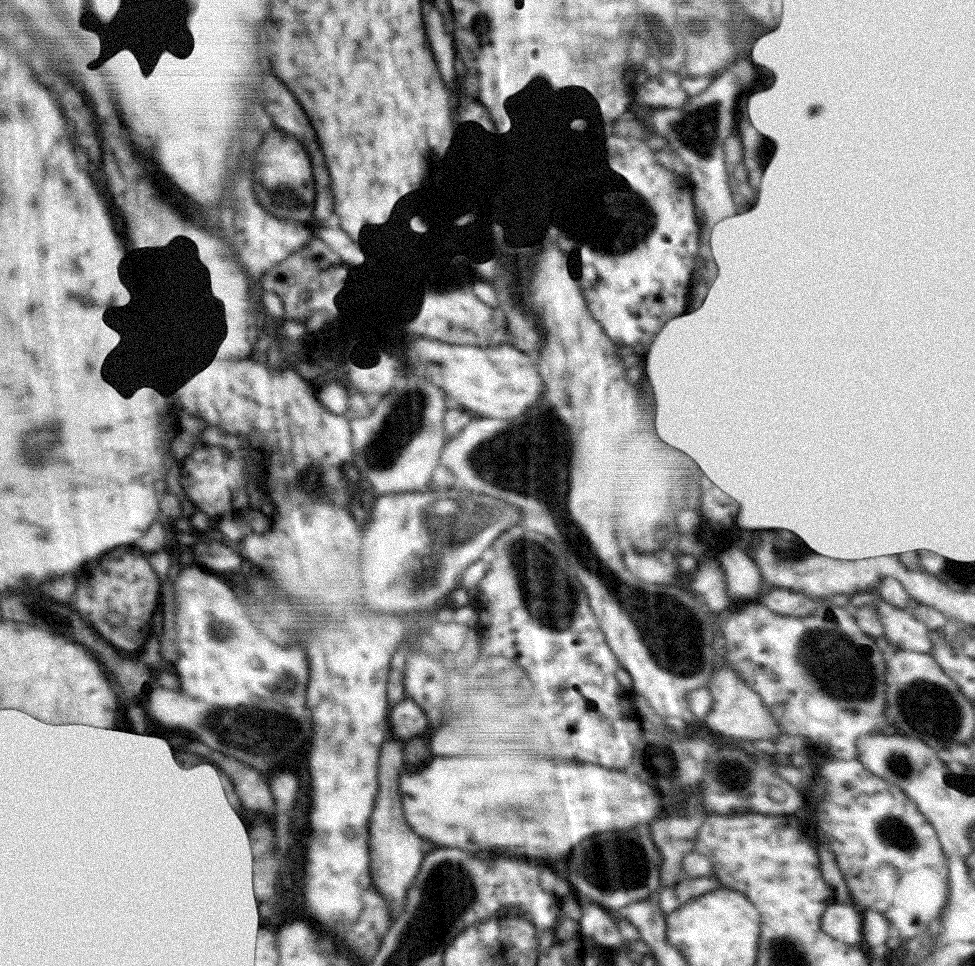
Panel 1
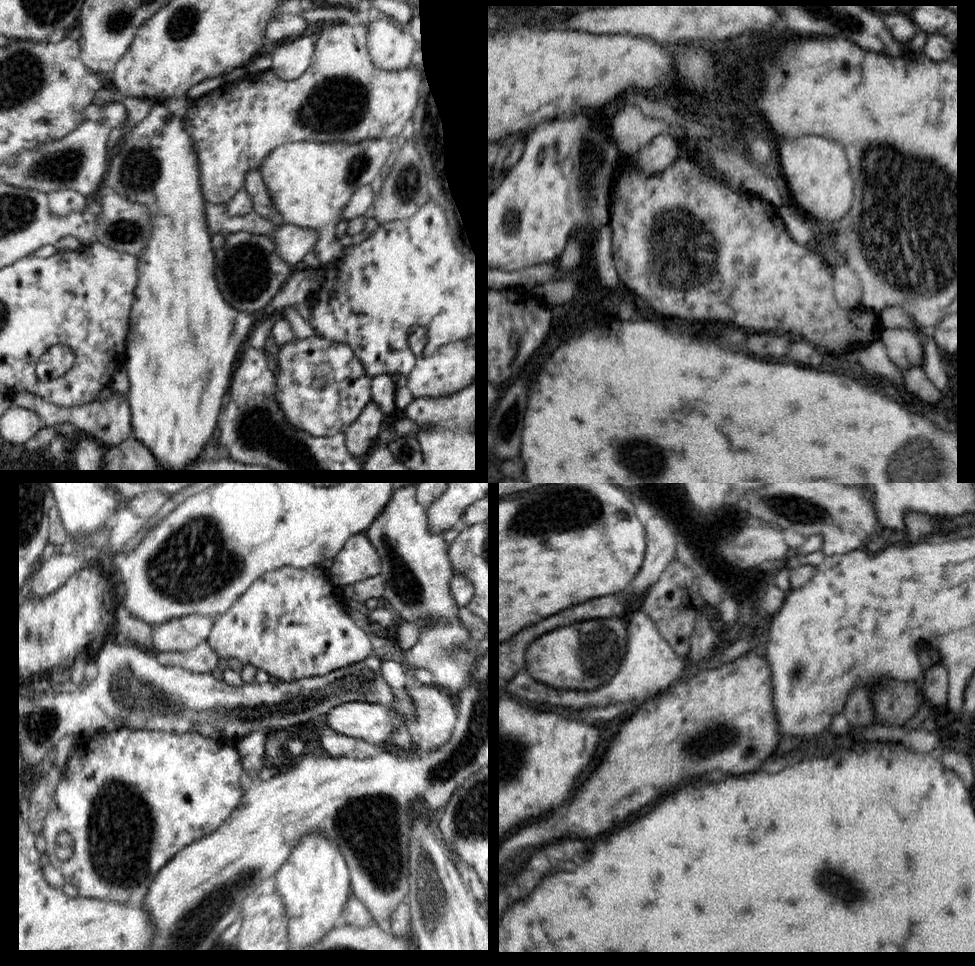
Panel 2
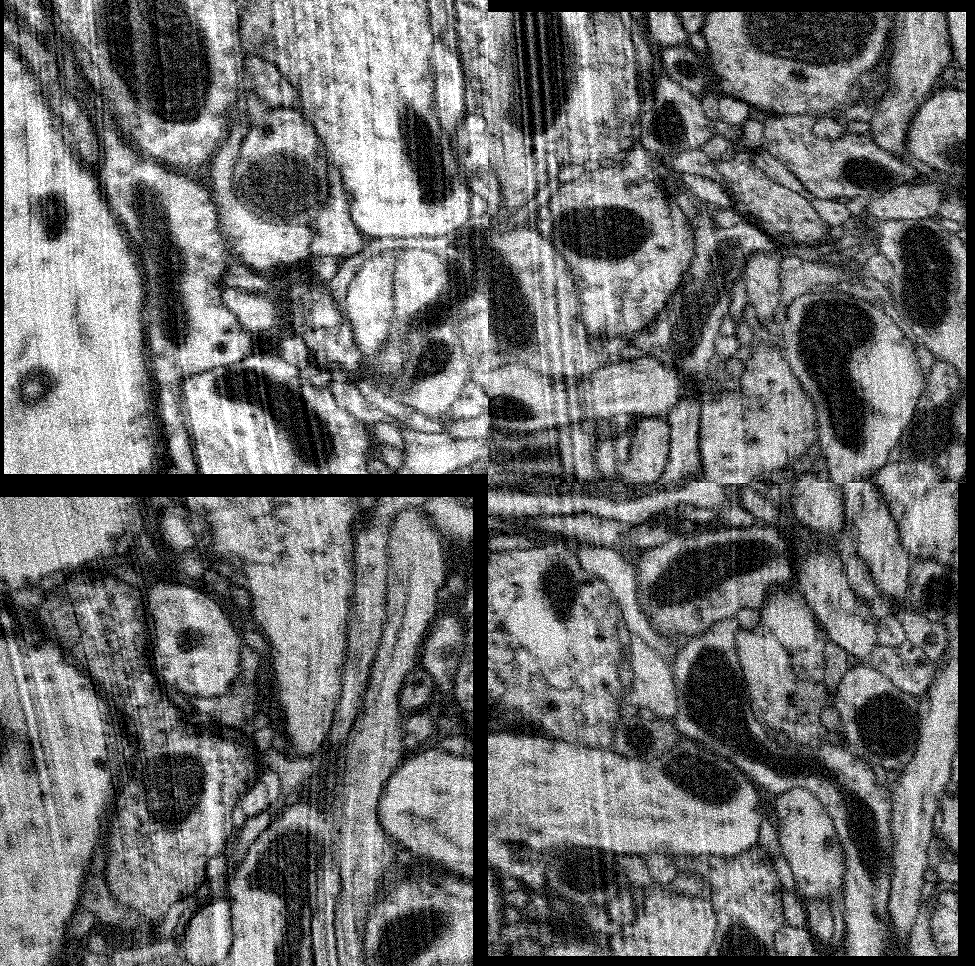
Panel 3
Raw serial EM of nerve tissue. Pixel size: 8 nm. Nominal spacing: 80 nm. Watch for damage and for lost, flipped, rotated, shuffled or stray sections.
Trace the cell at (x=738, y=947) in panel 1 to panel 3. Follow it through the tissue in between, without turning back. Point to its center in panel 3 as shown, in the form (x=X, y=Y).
(x=671, y=937)

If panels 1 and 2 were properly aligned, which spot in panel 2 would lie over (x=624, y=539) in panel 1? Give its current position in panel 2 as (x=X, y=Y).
(x=420, y=731)

